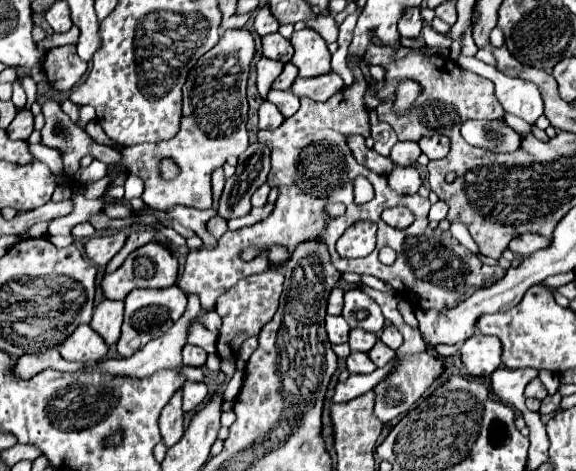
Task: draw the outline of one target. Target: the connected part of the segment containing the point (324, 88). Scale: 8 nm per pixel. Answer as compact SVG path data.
M326 73L326 75L318 75L318 77L298 77L294 81L294 95L298 97L310 97L314 101L326 101L330 99L334 93L338 93L344 87L344 81L340 75L336 73Z

